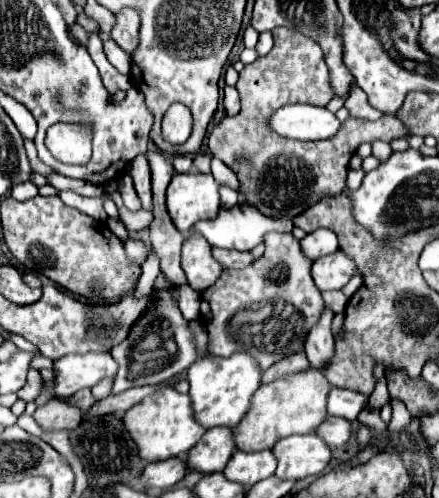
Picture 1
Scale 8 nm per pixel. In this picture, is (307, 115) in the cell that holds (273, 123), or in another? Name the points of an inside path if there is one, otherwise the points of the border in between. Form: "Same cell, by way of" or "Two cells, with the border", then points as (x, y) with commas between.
Same cell, by way of (290, 118)

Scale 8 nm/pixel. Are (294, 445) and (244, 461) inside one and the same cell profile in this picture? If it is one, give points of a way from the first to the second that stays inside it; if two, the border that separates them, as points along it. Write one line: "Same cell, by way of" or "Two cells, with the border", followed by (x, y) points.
Two cells, with the border (271, 450), (272, 454), (274, 455), (274, 458), (276, 458), (277, 460), (277, 466), (274, 475)

